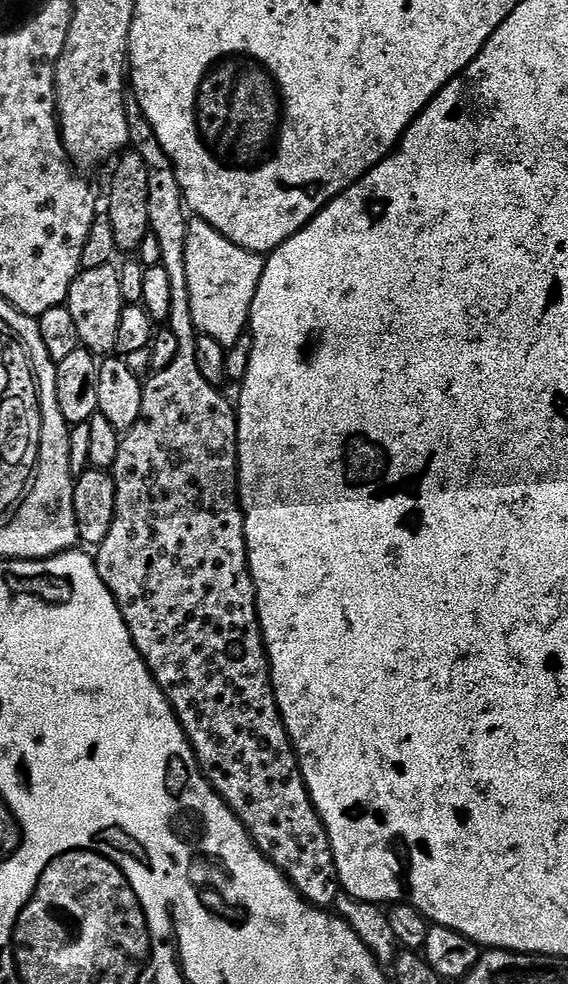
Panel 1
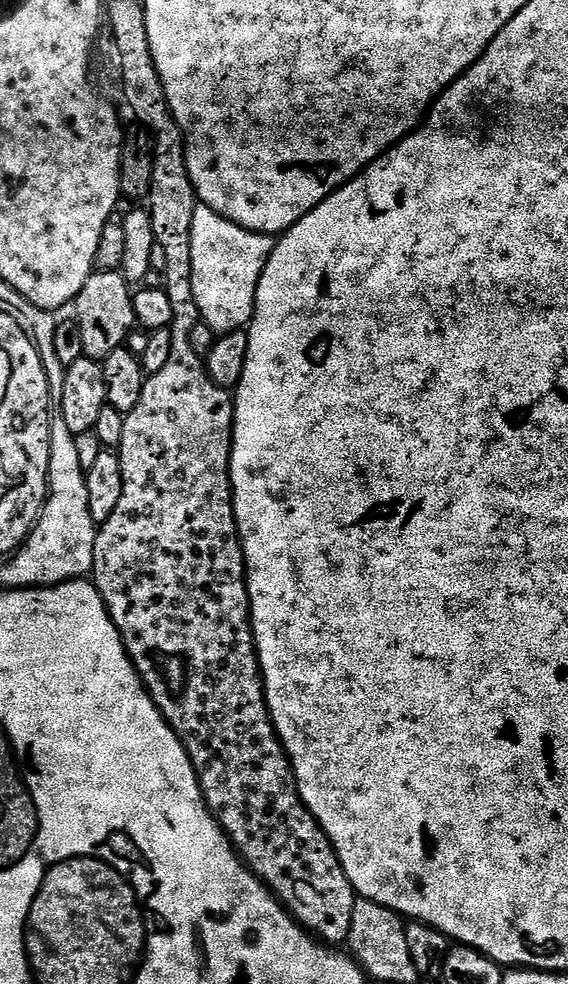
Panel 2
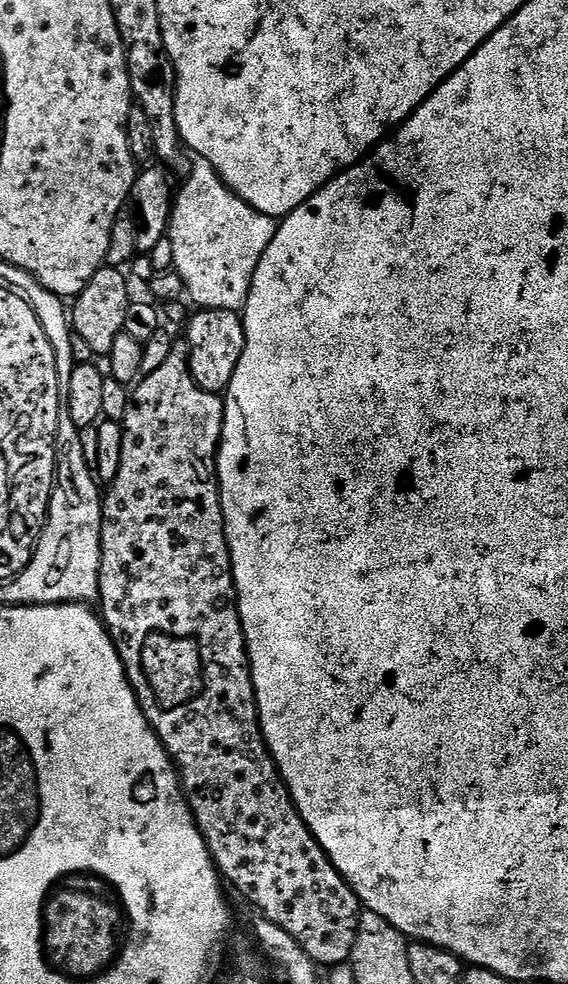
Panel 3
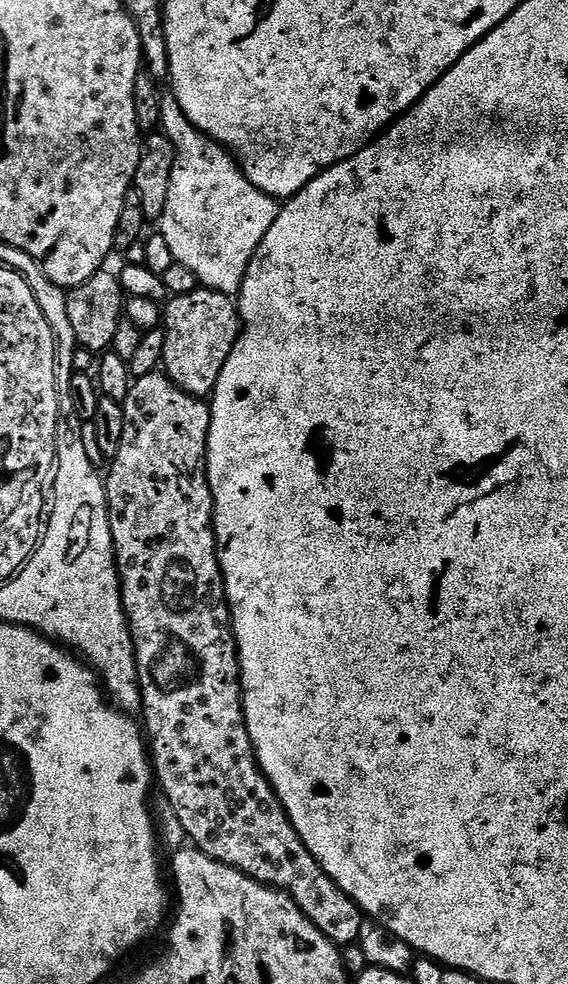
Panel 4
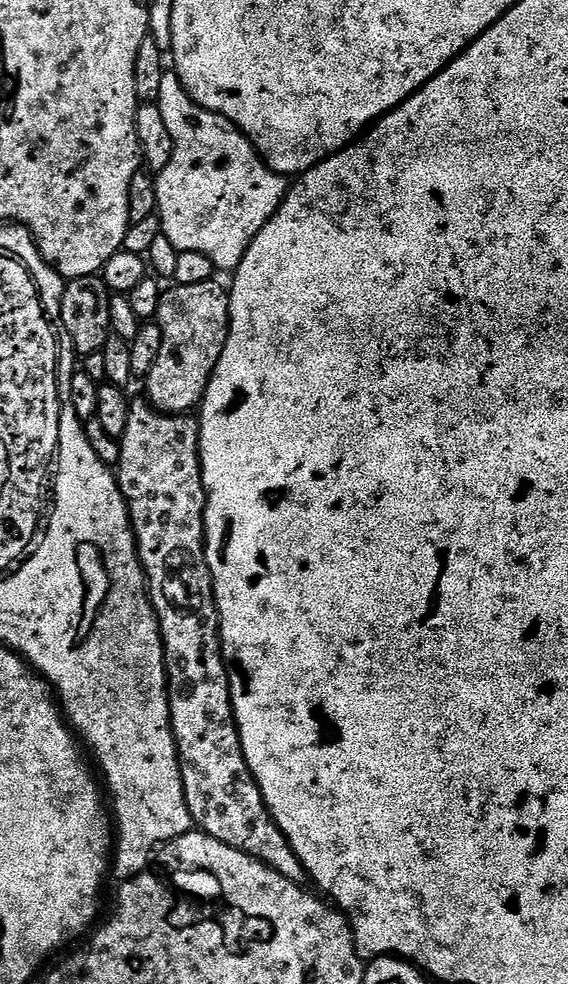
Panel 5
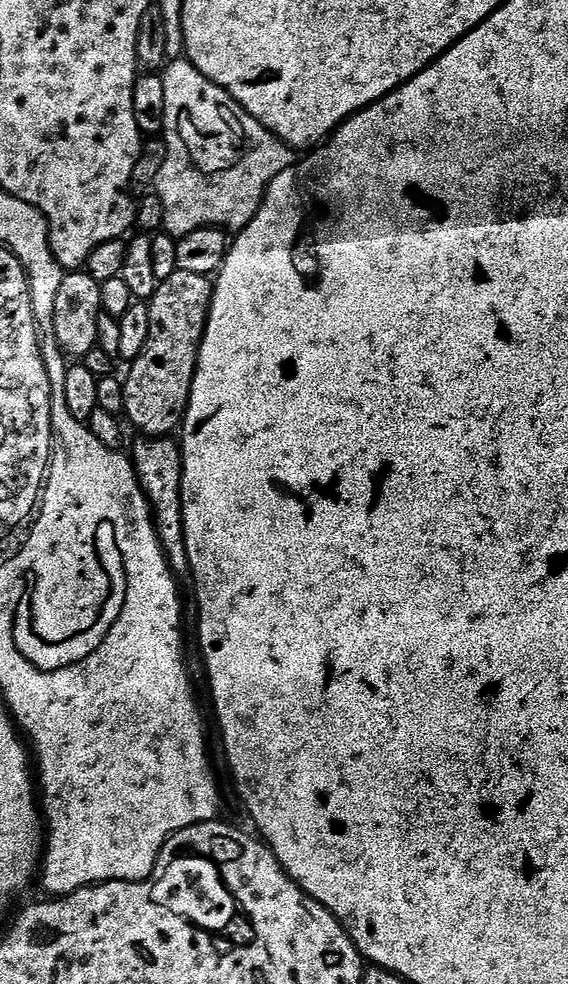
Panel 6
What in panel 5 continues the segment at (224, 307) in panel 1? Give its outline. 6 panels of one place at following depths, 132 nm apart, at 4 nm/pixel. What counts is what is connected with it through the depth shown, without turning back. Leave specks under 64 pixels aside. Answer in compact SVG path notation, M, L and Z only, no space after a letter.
M165 71L162 90L158 101L162 119L174 138L174 154L170 162L155 177L156 210L160 218L160 231L173 243L178 252L206 254L213 269L231 273L242 262L246 250L254 238L266 226L266 222L280 209L284 195L290 187L289 177L275 172L265 162L255 146L248 141L248 135L225 116L206 110L190 98L175 71Z

